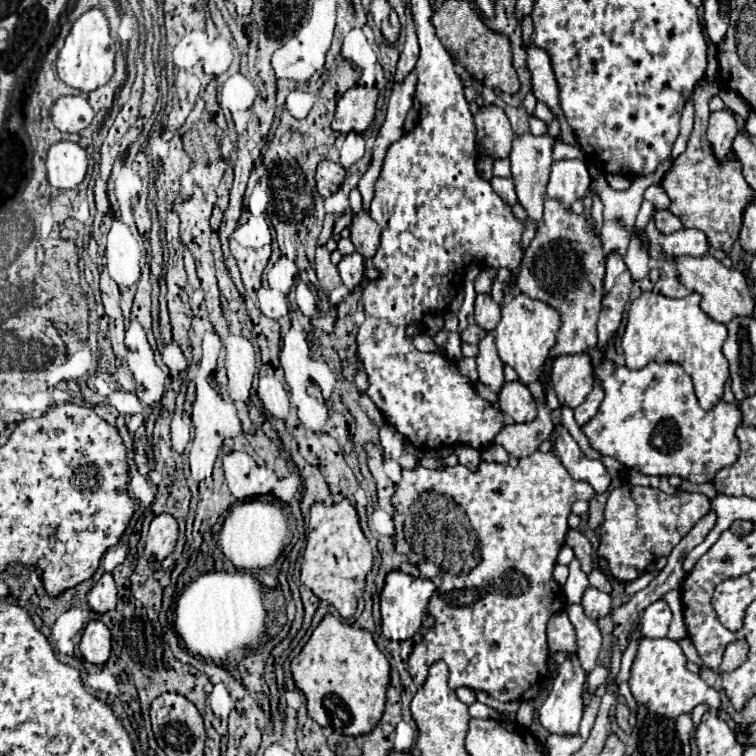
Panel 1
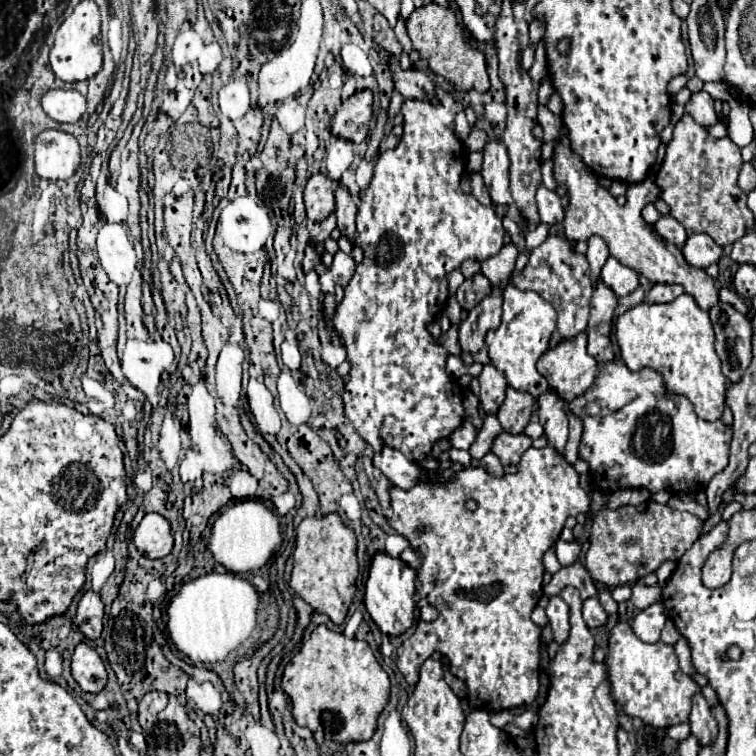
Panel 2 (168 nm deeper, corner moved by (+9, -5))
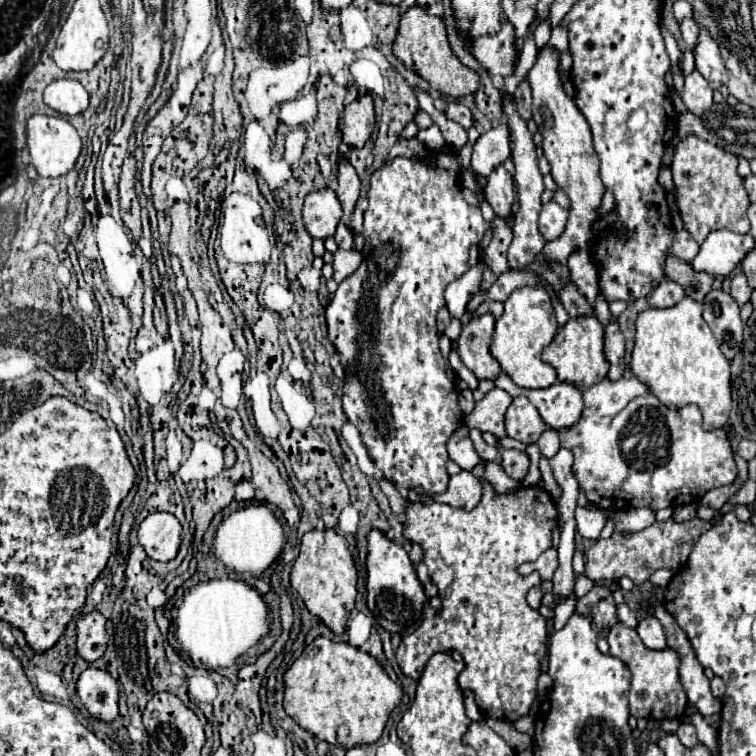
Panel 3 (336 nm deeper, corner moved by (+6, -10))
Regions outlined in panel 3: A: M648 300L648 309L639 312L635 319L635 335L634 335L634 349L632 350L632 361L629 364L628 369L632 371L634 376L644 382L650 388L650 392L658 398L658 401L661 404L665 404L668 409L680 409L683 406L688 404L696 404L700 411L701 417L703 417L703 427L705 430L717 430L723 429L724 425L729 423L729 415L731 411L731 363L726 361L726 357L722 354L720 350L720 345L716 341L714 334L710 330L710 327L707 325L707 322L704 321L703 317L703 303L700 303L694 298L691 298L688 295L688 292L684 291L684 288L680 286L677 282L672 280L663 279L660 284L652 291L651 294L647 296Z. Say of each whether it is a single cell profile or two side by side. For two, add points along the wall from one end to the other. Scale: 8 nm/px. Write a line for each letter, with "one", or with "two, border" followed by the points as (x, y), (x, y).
A: two, border (687, 295), (669, 307), (648, 307)

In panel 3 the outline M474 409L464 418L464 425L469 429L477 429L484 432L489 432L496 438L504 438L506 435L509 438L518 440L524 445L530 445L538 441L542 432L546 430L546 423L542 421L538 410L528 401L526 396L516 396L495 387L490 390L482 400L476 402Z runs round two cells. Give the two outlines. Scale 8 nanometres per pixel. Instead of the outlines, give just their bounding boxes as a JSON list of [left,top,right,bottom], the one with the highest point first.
[[464,387,513,438],[505,396,546,445]]

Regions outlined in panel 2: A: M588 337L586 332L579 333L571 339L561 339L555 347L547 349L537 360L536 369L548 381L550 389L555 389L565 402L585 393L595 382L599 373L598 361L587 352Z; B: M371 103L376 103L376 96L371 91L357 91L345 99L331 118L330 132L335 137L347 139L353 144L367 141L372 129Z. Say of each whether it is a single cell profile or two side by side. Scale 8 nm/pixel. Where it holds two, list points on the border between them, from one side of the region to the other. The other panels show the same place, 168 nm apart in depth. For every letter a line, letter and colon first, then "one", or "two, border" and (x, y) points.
A: one
B: one

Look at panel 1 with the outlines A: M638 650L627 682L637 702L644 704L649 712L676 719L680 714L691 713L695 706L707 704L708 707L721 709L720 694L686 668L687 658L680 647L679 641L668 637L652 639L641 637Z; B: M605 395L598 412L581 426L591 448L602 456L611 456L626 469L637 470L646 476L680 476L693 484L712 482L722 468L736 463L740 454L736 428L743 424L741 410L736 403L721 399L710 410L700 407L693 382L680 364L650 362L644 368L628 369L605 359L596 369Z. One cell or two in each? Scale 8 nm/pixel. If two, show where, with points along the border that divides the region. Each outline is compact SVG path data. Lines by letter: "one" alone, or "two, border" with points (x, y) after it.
A: one
B: one

